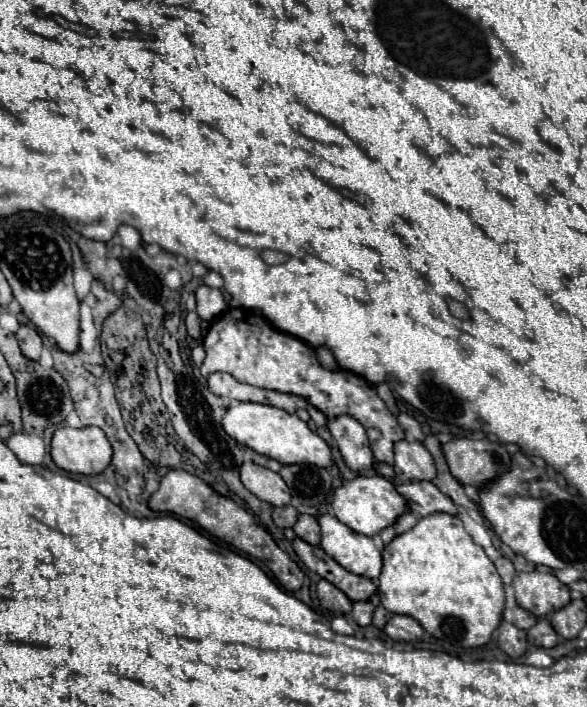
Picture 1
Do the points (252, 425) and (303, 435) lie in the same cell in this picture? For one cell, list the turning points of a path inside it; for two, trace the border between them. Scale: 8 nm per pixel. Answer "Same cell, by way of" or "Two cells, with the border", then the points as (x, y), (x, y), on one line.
Same cell, by way of (265, 421), (288, 425)

